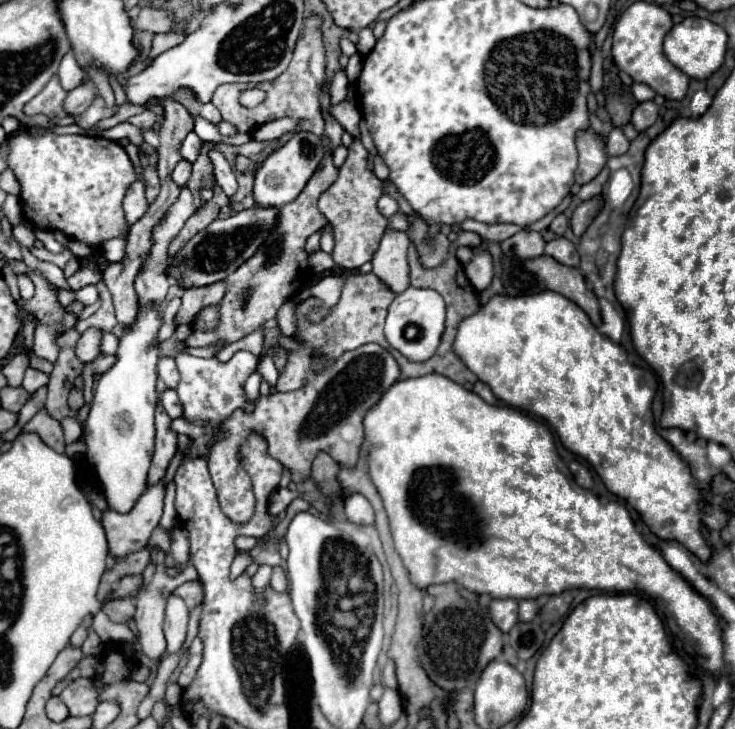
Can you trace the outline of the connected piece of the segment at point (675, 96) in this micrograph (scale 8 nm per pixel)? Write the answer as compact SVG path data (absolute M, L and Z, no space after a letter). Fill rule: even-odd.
M634 2L626 12L622 12L622 16L614 26L612 56L616 66L628 72L634 82L648 84L668 100L682 100L686 96L690 78L684 76L684 72L680 72L664 56L662 42L670 30L672 30L672 16L662 6L654 2Z

